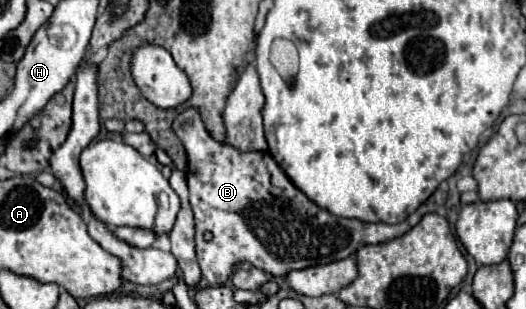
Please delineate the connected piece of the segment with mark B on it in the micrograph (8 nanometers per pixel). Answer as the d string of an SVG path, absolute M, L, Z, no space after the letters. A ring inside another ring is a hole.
M189 107L179 113L173 121L173 131L183 141L187 151L187 185L189 203L195 217L195 251L201 273L209 285L223 285L233 273L235 263L251 263L273 277L283 277L289 275L289 271L341 261L351 257L363 243L377 245L401 237L427 211L435 211L447 199L447 193L435 191L409 219L397 225L335 217L333 213L317 207L299 189L293 199L275 197L259 179L253 177L251 169L265 167L263 161L259 163L255 153L239 153L227 143L217 143L205 131L197 109ZM203 231L211 231L213 241L205 243Z

